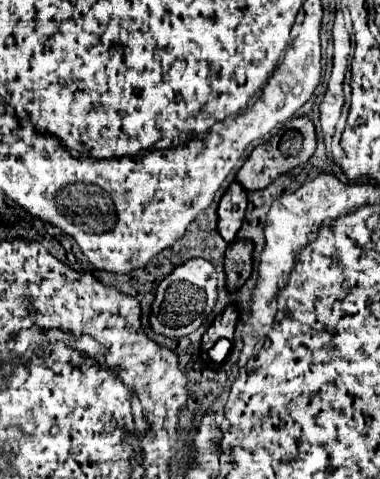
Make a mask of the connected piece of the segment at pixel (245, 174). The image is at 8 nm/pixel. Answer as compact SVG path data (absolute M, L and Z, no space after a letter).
M308 116L302 118L294 118L288 120L278 134L274 134L266 144L260 144L252 150L252 154L248 156L248 160L242 164L242 168L236 174L236 182L240 182L242 188L246 188L248 192L252 190L262 190L268 184L274 182L274 178L286 174L288 170L304 164L316 150L316 132L314 132L314 124Z

